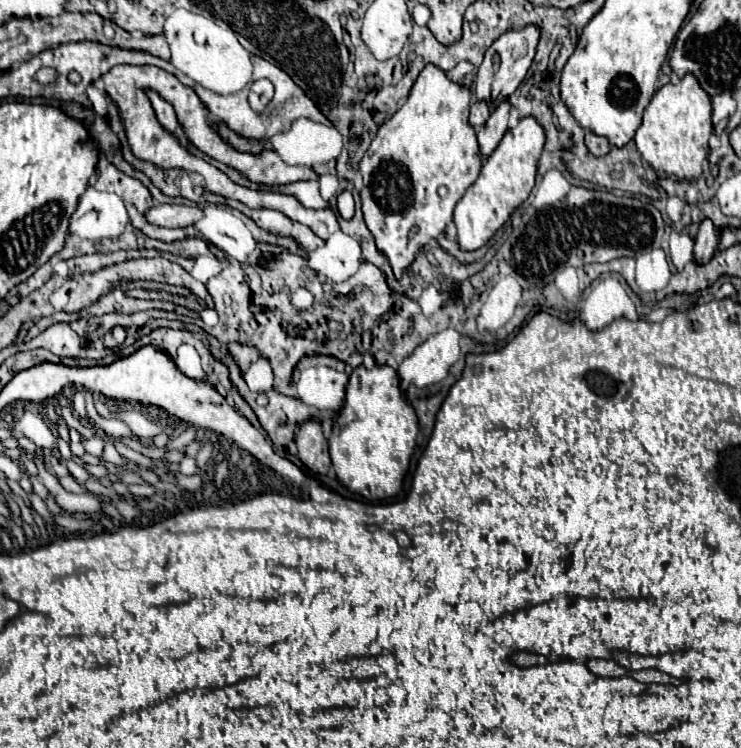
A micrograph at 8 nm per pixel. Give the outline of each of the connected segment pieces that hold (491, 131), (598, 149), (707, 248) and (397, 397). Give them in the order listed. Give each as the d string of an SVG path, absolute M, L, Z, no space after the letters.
M501 102L489 116L483 128L477 128L477 142L483 156L491 156L493 150L499 146L503 134L507 132L507 120L509 120L509 102Z
M587 132L587 134L585 134L585 144L587 144L587 148L589 148L589 152L591 152L593 156L605 156L605 154L609 154L609 150L611 150L609 140L603 138L603 136L597 136L597 134L593 134L593 132Z
M703 220L699 226L699 234L695 238L695 250L693 250L695 262L699 262L703 266L703 262L707 262L707 258L713 258L717 244L719 244L719 236L713 228L713 222Z
M375 366L373 370L355 368L347 384L345 404L329 438L329 454L339 482L349 492L371 502L397 496L409 470L417 434L419 422L401 394L397 372L391 366Z

